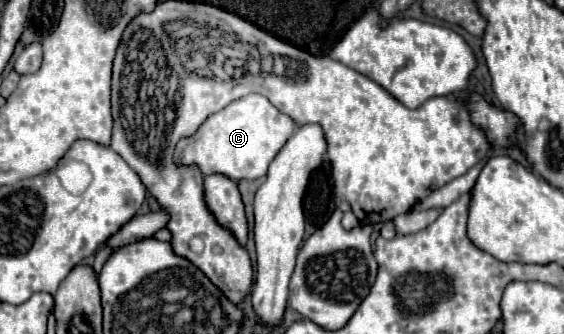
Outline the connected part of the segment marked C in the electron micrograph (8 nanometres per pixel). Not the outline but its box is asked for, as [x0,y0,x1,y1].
[174,95,296,179]

